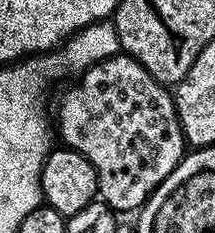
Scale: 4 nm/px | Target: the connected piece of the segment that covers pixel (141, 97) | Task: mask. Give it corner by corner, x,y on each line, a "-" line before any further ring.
126,54
110,56
108,60
97,62
92,68
87,68
72,84
75,85
59,100
58,139
60,136
63,139
60,141
66,147
72,148
77,154
81,154
81,158
88,160
97,170
97,182
99,183
98,199
102,203
108,204
116,214
123,214
123,212
138,213
144,202
153,194
153,190
157,190
157,186
161,186
161,182
165,182
165,178
169,178
169,174
173,174
173,170
183,161
183,157
189,148
185,134
181,130
181,122
177,114
177,106
175,105
172,89
168,85
157,82
153,78
153,74
149,74
149,70
145,70
145,66
141,66
133,57

